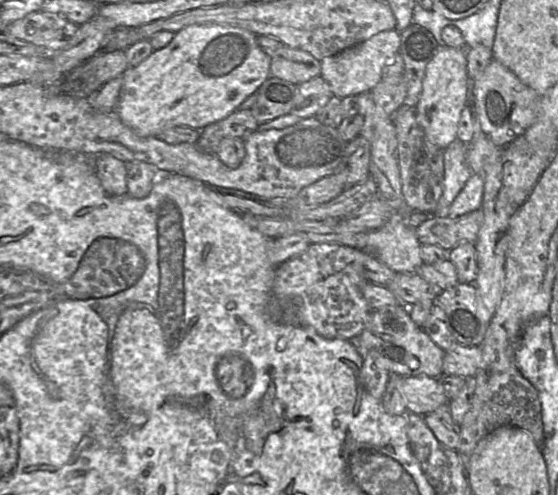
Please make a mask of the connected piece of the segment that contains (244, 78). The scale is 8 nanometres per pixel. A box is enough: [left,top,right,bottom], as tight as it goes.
[114,23,272,137]

